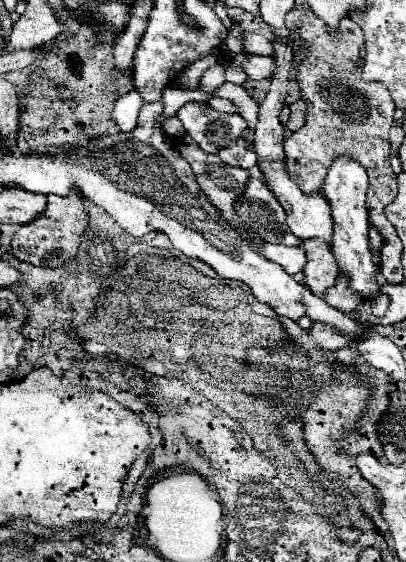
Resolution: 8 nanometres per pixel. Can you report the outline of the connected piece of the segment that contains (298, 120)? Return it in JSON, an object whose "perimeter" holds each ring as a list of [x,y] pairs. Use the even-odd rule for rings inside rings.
{"perimeter":[[[298,99],[296,103],[292,103],[292,113],[290,113],[290,119],[286,123],[286,129],[290,129],[290,131],[300,129],[306,121],[306,115],[308,115],[308,101]]]}

